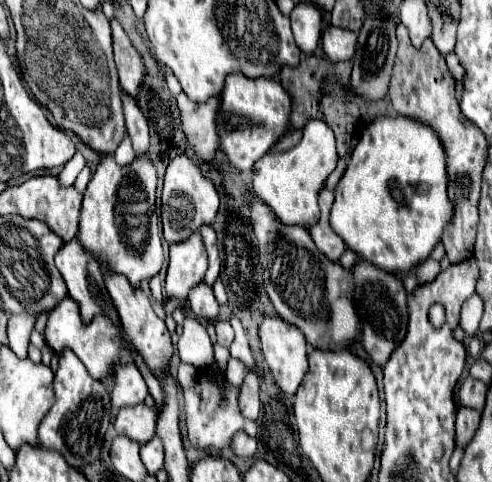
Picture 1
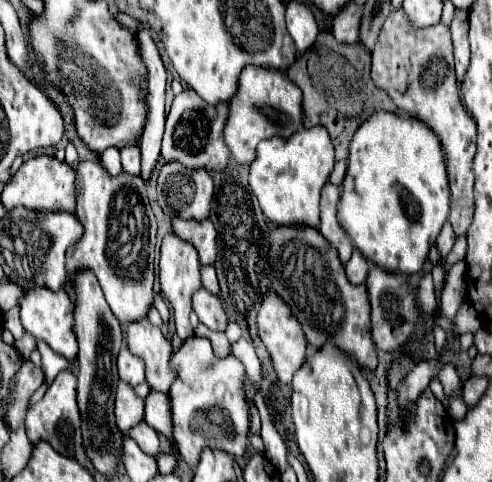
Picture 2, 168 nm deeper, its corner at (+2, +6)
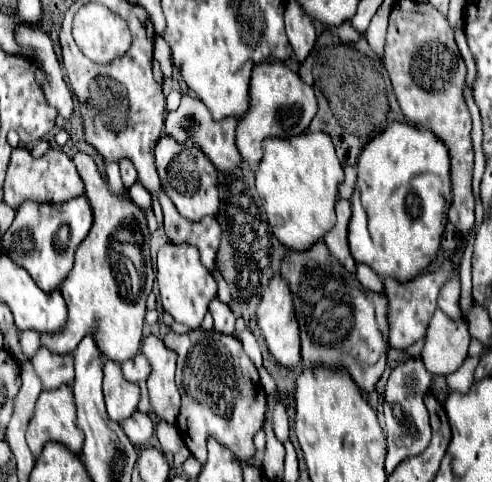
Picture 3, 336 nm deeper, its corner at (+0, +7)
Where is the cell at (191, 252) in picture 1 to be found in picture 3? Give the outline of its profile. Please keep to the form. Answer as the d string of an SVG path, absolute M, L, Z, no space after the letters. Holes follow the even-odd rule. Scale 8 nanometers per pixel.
M167 242L159 248L157 254L157 284L159 284L159 300L175 322L187 324L189 328L199 328L201 320L207 312L207 304L217 296L217 286L211 272L201 264L199 250L189 244L173 244Z

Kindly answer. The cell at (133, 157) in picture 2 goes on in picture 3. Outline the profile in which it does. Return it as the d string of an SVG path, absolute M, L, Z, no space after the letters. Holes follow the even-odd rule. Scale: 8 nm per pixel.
M119 160L119 166L121 166L121 178L123 178L123 184L125 186L131 186L135 180L137 180L137 170L135 166L131 164L131 160Z

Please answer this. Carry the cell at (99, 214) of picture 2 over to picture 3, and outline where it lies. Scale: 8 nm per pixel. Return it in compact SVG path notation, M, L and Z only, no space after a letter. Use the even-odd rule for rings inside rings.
M79 152L73 156L79 176L85 182L85 196L93 210L93 226L87 238L75 252L75 264L61 284L61 294L67 300L69 322L59 336L41 336L41 346L57 354L71 354L81 338L95 334L99 350L115 362L125 362L139 352L139 342L145 324L145 302L153 292L153 278L149 276L143 244L149 232L145 212L133 202L129 190L115 196L109 192L107 182L97 172L95 162ZM103 328L103 332L99 332Z

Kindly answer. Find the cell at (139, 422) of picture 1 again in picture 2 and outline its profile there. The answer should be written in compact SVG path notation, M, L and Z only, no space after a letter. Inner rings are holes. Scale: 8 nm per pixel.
M123 381L117 383L115 393L115 421L117 427L127 433L131 427L143 421L143 399L139 399L133 391L133 387L125 385Z

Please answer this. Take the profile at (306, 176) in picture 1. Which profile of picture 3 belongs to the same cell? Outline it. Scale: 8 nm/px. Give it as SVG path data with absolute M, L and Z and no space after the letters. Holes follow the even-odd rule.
M303 132L295 138L267 138L263 140L263 158L255 172L255 188L261 196L269 224L285 248L309 248L323 232L335 224L337 184L343 180L343 168L335 156L331 138L323 132Z

